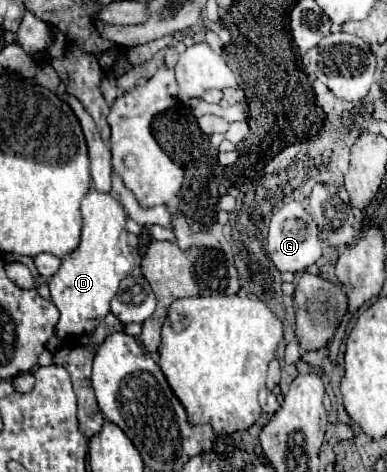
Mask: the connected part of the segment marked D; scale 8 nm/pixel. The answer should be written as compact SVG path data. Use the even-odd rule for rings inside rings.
M91 187L81 203L81 215L81 243L75 251L63 257L59 271L49 281L51 301L61 313L57 323L57 333L61 339L95 331L95 327L109 313L109 303L115 297L121 279L131 275L135 267L135 259L127 243L127 211L113 191L101 193Z

